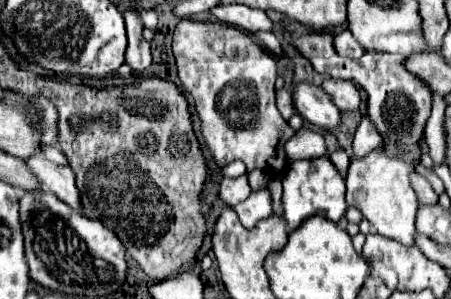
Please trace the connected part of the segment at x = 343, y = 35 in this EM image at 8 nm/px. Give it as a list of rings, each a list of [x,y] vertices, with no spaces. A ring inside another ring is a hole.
[[[346,28],[334,38],[334,48],[340,56],[348,58],[360,58],[366,50],[352,38],[351,32]]]

